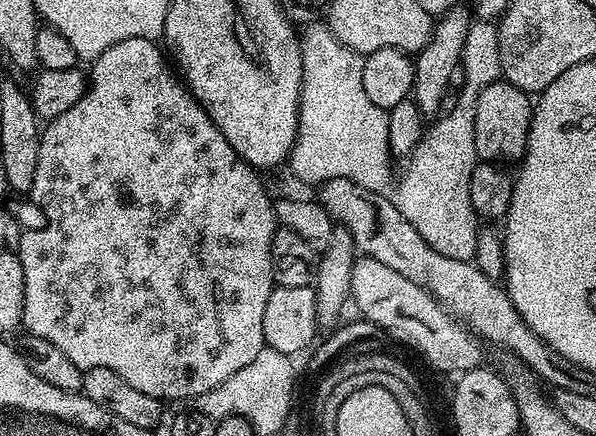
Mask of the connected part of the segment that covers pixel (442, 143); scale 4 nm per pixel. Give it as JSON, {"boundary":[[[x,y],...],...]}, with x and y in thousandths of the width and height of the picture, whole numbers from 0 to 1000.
{"boundary":[[[819,44],[790,50],[785,85],[779,85],[773,142],[779,163],[782,154],[782,193],[767,211],[765,245],[727,275],[727,282],[713,298],[708,321],[680,367],[681,394],[669,406],[668,422],[658,440],[664,479],[678,489],[678,507],[685,507],[685,516],[691,516],[691,525],[698,525],[698,534],[705,534],[705,544],[711,544],[711,553],[718,553],[718,562],[732,571],[732,580],[745,580],[745,589],[758,589],[765,599],[794,596],[799,580],[799,534],[805,518],[805,502],[797,491],[787,450],[794,388],[805,372],[799,351],[799,314],[795,312],[795,243],[802,229],[802,211],[809,202],[842,181],[837,112],[834,50]]]}

